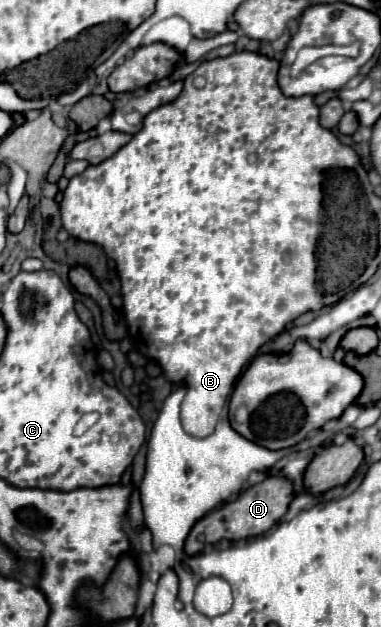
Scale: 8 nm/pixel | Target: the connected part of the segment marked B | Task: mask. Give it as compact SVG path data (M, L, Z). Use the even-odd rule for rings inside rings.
M241 51L241 53L231 53L227 57L217 57L217 59L211 59L211 61L203 61L187 79L185 79L185 87L181 91L181 95L177 99L173 99L171 103L165 103L163 107L157 107L155 111L151 111L147 117L145 117L145 123L141 127L139 133L133 135L133 139L121 147L113 157L105 159L103 163L99 165L91 165L87 167L81 175L75 175L71 181L69 181L69 187L65 189L63 193L63 201L61 201L61 221L63 221L63 227L69 231L71 237L75 239L81 239L81 241L91 241L91 243L97 243L105 249L105 253L117 263L117 273L119 273L119 281L121 281L121 297L123 297L123 311L125 311L125 319L127 319L127 327L129 327L129 335L133 339L133 345L137 347L139 353L143 353L145 357L149 359L155 359L163 373L165 373L165 379L171 381L171 383L185 383L187 387L187 395L183 399L183 407L181 407L181 423L183 423L183 429L189 433L189 435L195 435L195 437L207 437L211 435L211 431L215 429L217 425L217 419L237 383L237 377L241 375L243 367L247 365L247 361L259 351L261 345L265 345L269 339L273 339L277 333L281 333L285 329L287 323L295 321L299 315L307 313L308 311L316 311L323 309L325 306L333 305L337 303L344 294L342 292L335 293L333 295L325 295L320 293L316 289L316 278L317 278L317 261L315 258L316 243L321 234L321 181L323 181L323 169L331 169L331 167L355 167L359 163L359 157L357 153L349 147L349 145L343 145L329 129L321 127L317 121L319 121L319 107L313 103L313 97L311 95L301 95L301 97L285 97L281 91L279 91L279 85L277 85L277 69L279 69L279 61L277 59L269 59L265 55L259 55L259 53L251 53L251 51ZM195 77L205 77L205 85L203 87L195 87L193 85L193 79Z

